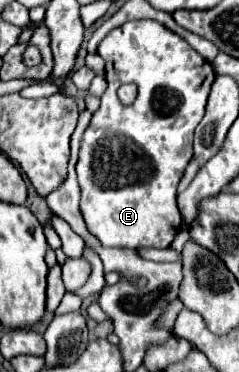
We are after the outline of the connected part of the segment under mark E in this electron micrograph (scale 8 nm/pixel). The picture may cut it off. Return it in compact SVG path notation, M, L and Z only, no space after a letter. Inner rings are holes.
M132 20L114 28L96 48L106 60L108 88L102 94L100 108L92 114L88 128L82 134L80 158L76 164L80 184L80 212L88 232L102 246L120 248L168 248L174 240L182 216L176 206L176 188L184 174L188 160L192 158L194 128L204 116L204 106L210 86L216 78L208 60L192 50L178 34L170 32L154 20ZM124 82L138 86L134 104L120 104L116 90Z

